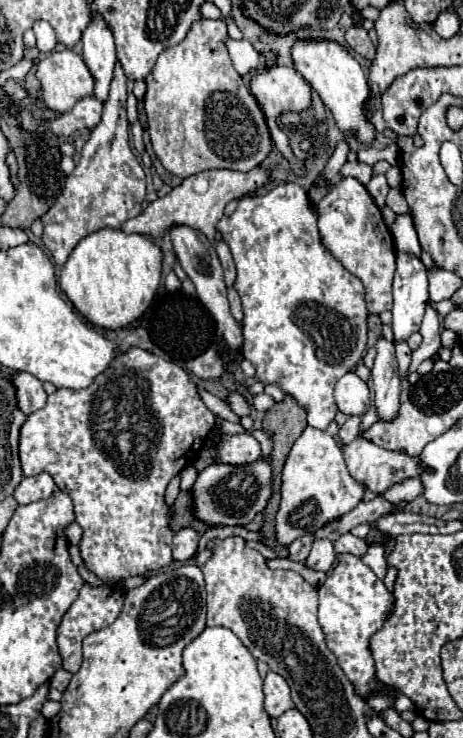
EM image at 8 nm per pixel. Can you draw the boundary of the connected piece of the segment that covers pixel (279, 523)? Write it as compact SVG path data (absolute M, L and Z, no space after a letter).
M308 427L302 431L292 451L288 453L288 459L282 469L280 495L282 497L280 497L280 507L274 519L274 533L276 533L276 541L288 547L296 537L302 537L306 533L306 529L300 529L294 525L294 517L298 515L298 509L304 503L314 501L316 505L314 523L318 529L318 527L324 527L328 521L334 521L344 513L352 511L358 505L358 501L362 501L364 485L360 485L356 479L350 477L342 457L342 445L334 441L334 437L330 437L326 431Z

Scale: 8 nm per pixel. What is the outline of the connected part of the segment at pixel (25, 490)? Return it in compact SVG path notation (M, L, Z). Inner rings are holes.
M40 473L34 477L24 477L18 489L14 491L14 497L18 505L28 505L34 501L48 499L54 493L54 479L48 473Z

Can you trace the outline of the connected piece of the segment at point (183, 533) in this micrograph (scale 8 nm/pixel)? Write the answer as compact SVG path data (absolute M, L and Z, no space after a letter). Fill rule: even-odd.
M184 527L174 535L172 555L176 561L188 561L198 547L198 533L192 527Z

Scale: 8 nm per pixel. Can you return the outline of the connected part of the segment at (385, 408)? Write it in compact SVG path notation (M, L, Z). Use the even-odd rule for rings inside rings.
M380 337L376 349L378 355L372 367L374 407L380 421L392 421L398 417L398 409L400 409L400 377L394 355L394 343Z

